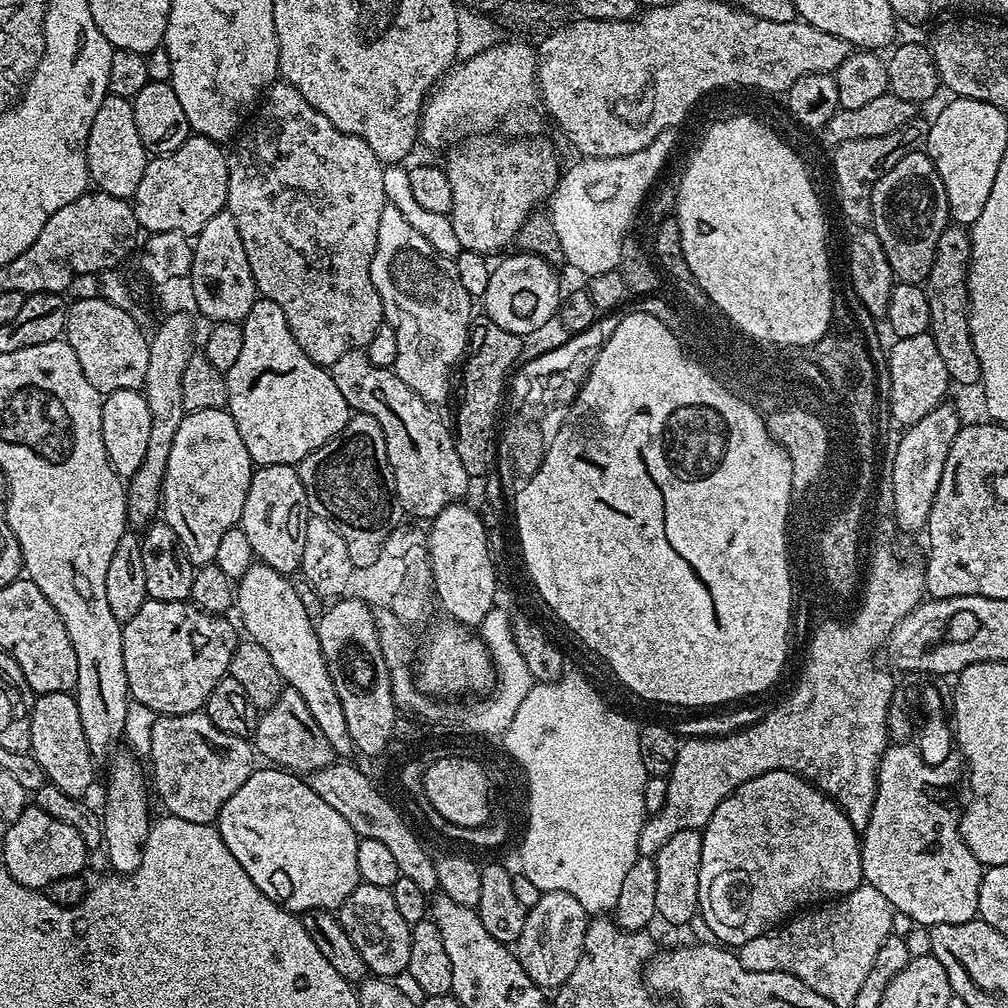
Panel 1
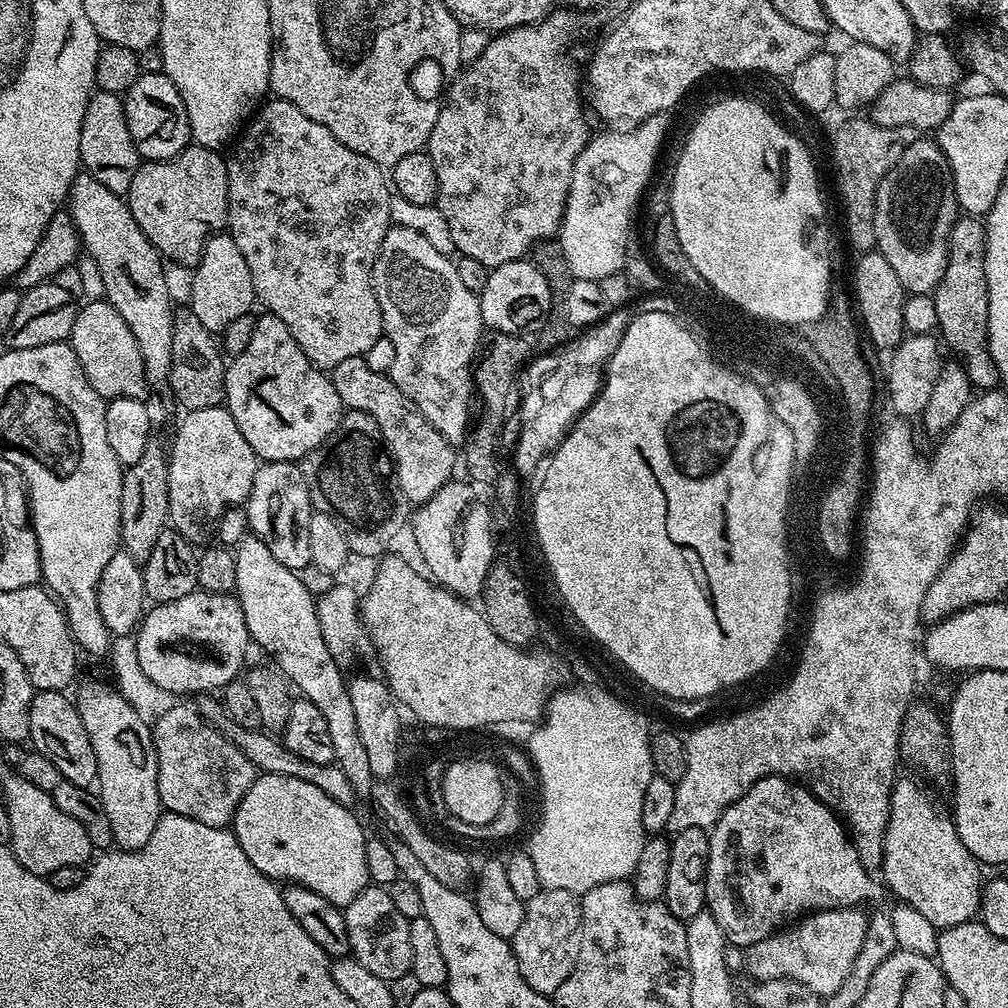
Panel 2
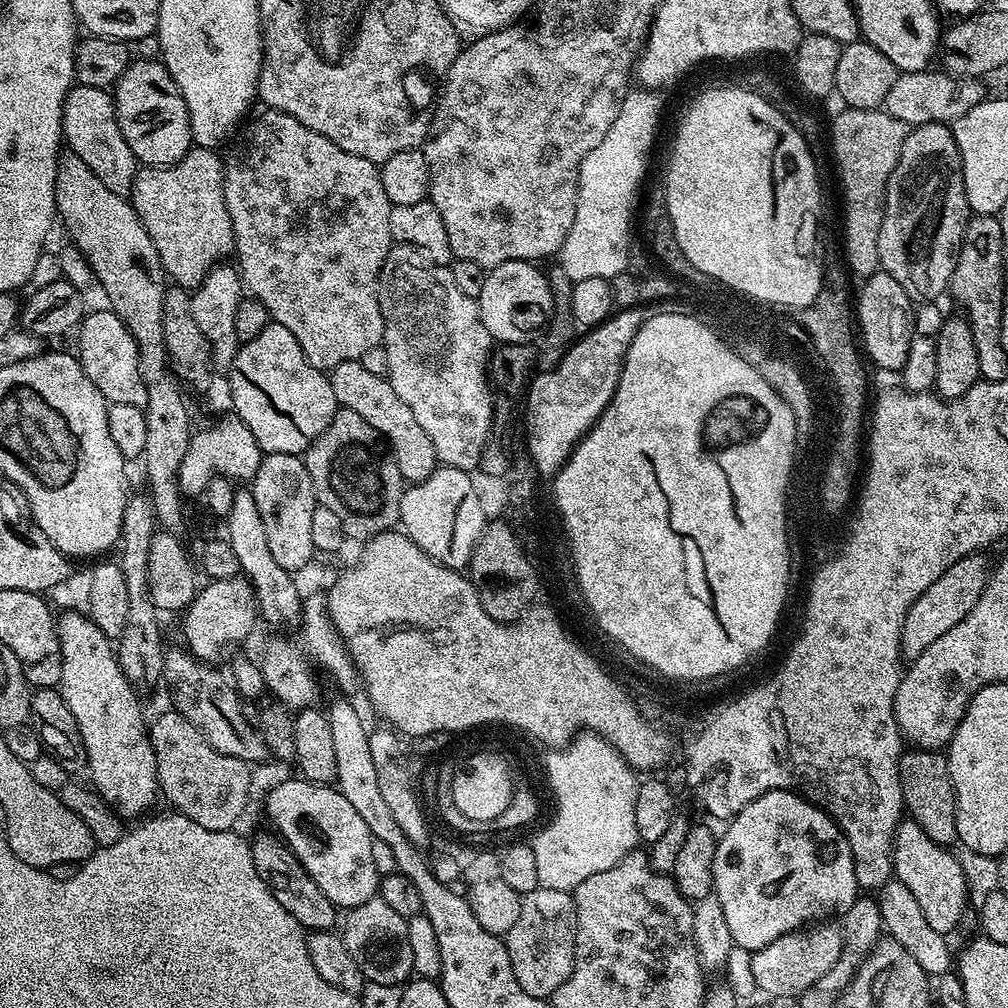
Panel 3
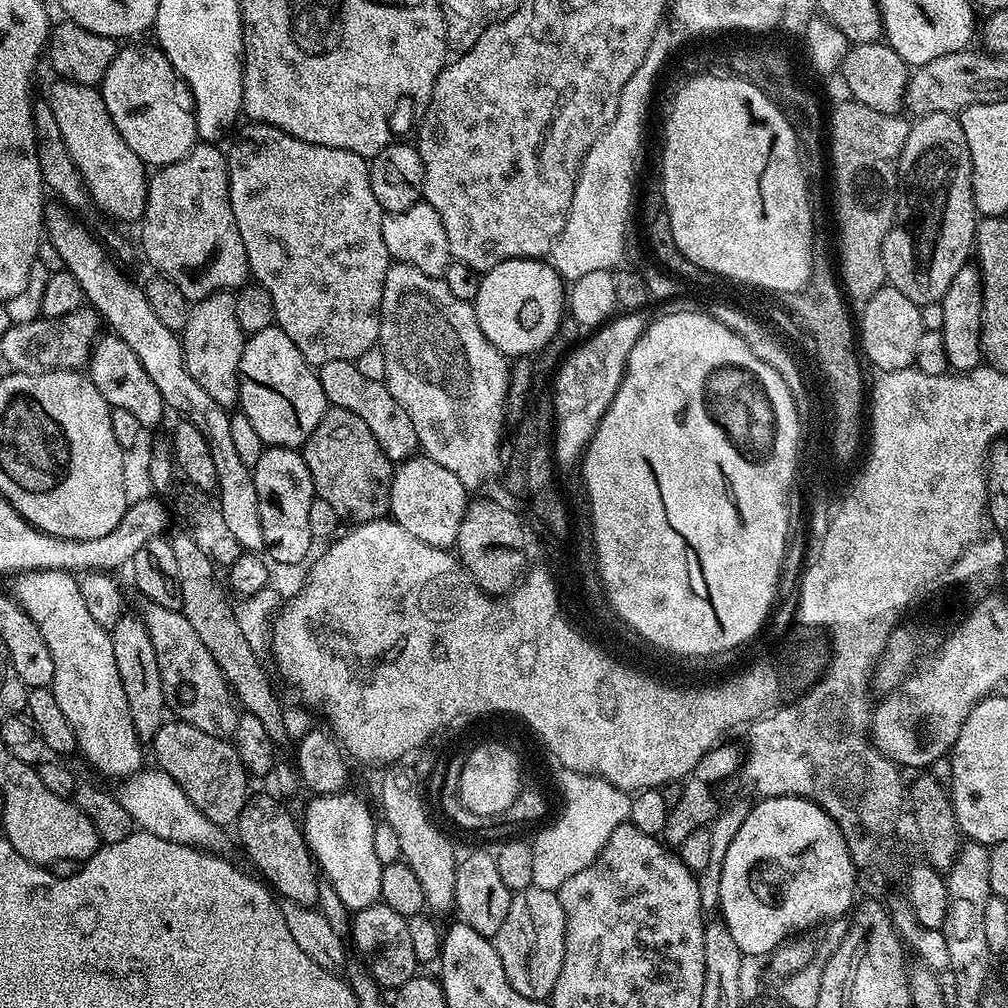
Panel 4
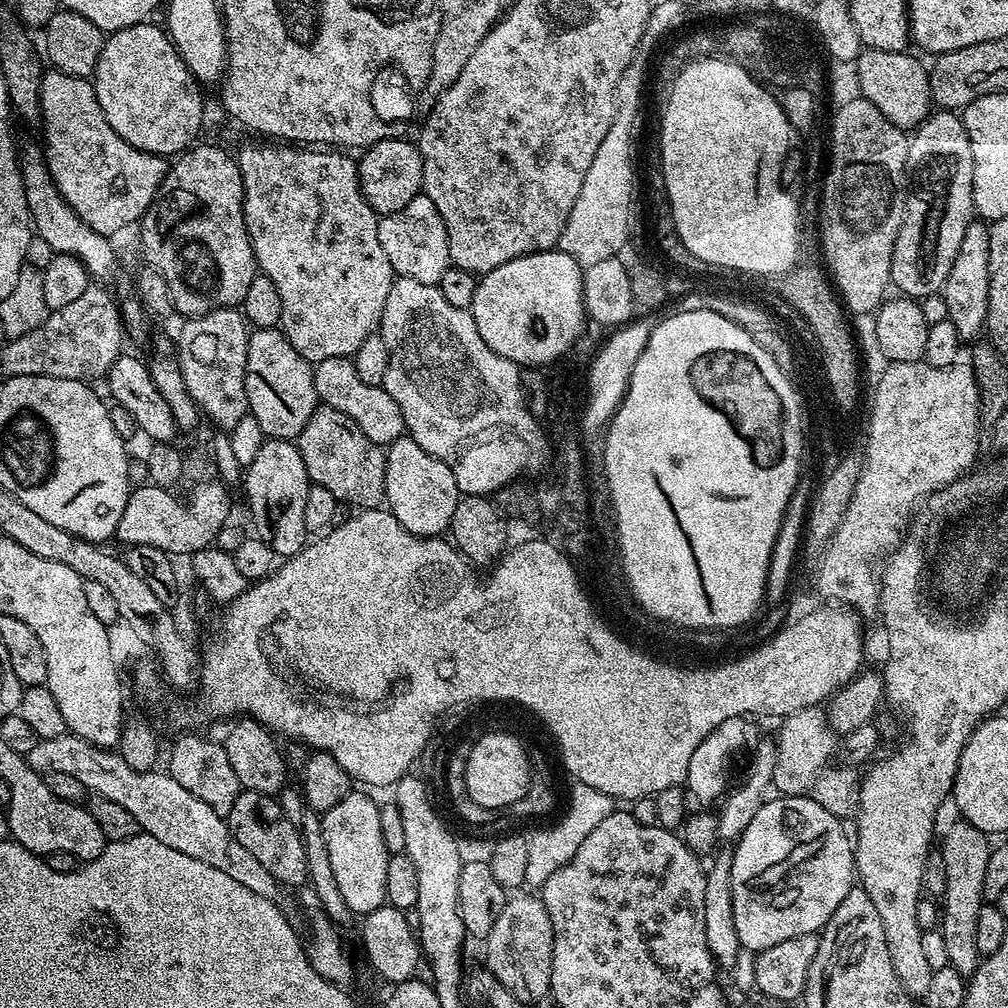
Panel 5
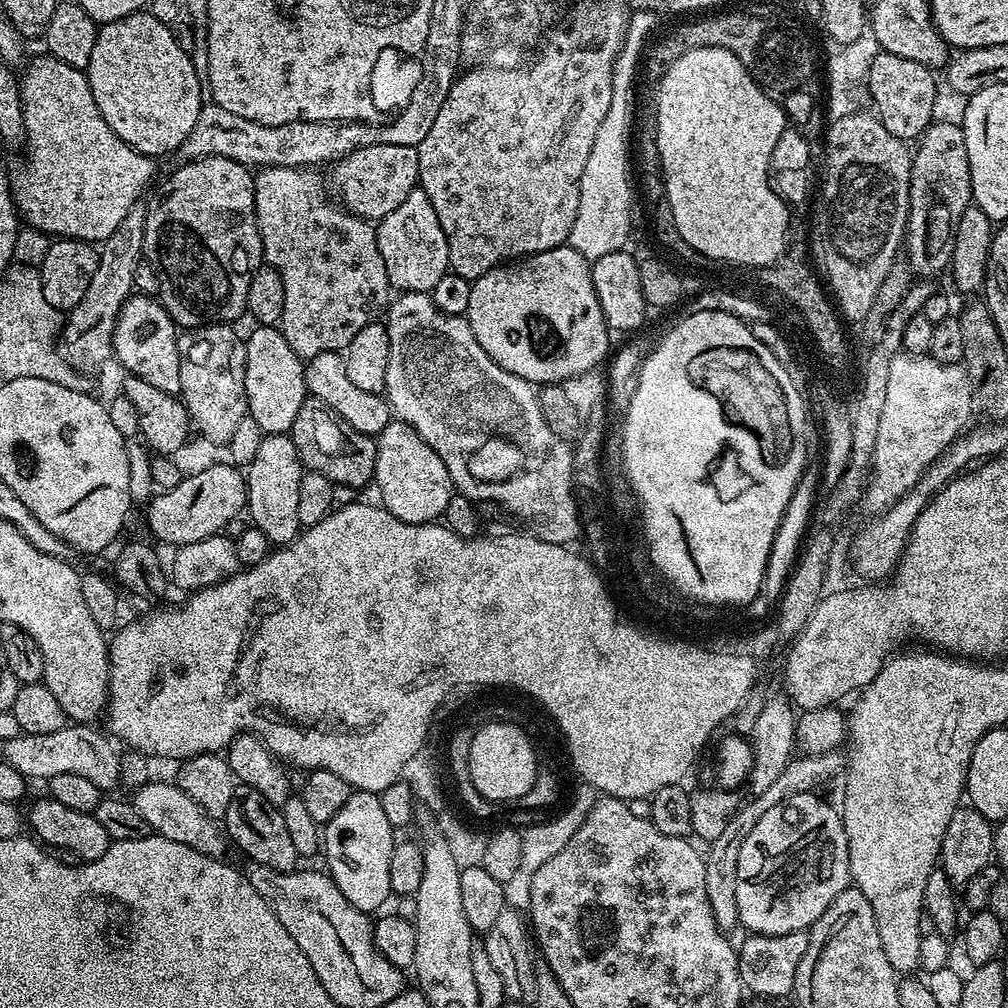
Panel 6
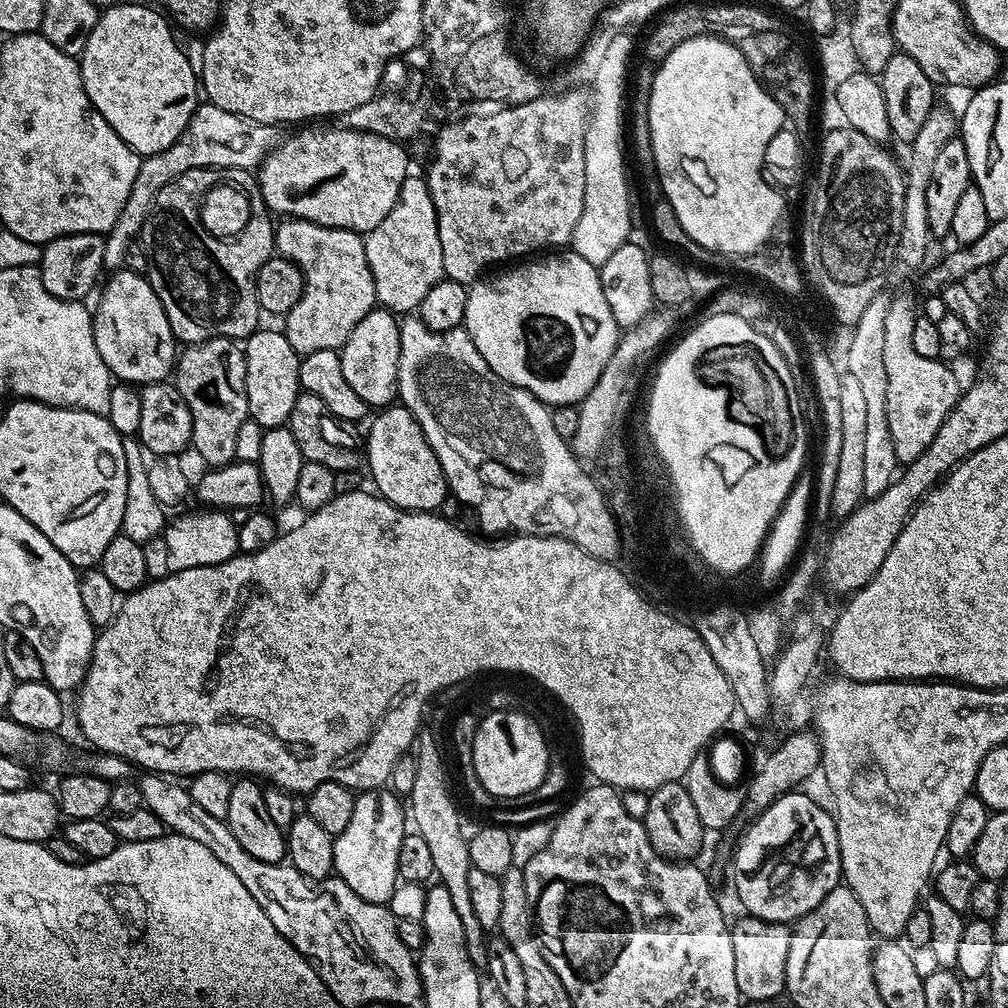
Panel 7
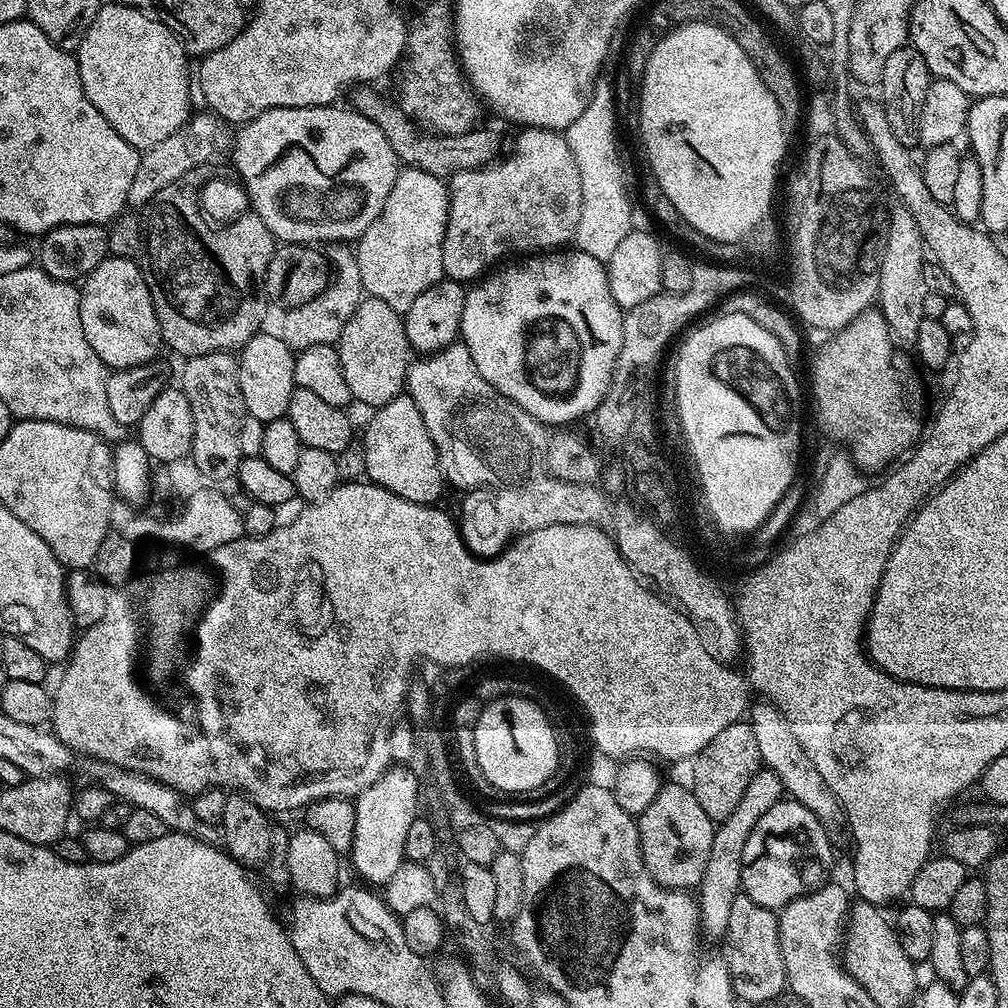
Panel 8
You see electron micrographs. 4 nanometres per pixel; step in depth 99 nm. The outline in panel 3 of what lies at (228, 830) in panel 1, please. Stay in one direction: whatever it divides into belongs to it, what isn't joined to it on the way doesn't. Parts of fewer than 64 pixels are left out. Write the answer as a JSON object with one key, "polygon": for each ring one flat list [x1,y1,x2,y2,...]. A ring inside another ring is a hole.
{"polygon":[[295,779,284,780,277,788,275,785,263,801,275,835,287,844,298,862,302,862,306,874,318,882,322,894,326,894,337,909,362,906,362,902,377,895,381,878,374,870,370,851,373,838,370,830,366,830,366,822,362,822,354,806,350,806,335,787]]}

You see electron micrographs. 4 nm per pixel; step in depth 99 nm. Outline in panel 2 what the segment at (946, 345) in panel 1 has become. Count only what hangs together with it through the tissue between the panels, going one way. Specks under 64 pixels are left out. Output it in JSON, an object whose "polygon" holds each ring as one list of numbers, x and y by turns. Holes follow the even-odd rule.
{"polygon":[[967,214,957,219,956,225,950,230,948,261,945,273,938,282,935,291,931,293,934,310,938,314,936,327,939,335,944,335,943,343,952,347,953,357,964,365,966,376,970,378,973,389,992,390,1000,384,998,366,994,366,994,358,988,349,988,287,986,286,986,224,983,219]]}

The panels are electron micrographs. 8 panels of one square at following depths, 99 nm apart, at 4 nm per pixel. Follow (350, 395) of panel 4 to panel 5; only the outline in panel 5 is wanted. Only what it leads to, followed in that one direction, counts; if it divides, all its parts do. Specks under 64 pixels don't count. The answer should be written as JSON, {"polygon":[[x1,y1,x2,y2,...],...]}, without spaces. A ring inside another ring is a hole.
{"polygon":[[339,356,315,361,312,381,317,401,323,407,346,414,346,418,350,418,350,422,354,422,358,430,362,430,362,434,370,438,370,442,387,446,405,435,406,412,400,407,400,401,394,399,383,386,362,382,362,378,358,378,355,363,349,357]]}

